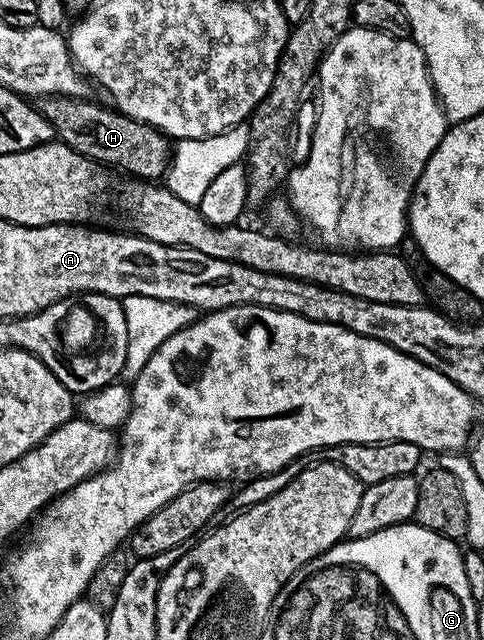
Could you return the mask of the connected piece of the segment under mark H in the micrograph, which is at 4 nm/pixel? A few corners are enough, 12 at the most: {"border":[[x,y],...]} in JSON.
{"border":[[55,95],[36,108],[55,138],[146,183],[171,138],[113,107]]}

